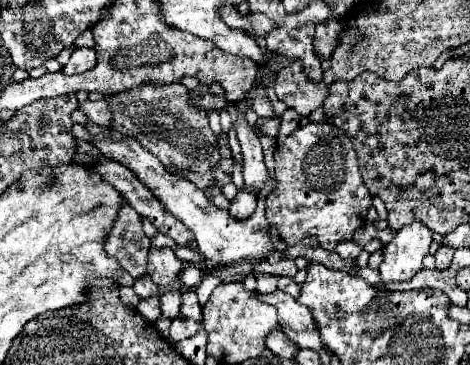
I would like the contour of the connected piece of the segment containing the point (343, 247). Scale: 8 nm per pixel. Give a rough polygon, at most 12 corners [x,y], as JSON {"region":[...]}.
{"region":[[354,240],[336,244],[336,252],[342,258],[356,258],[362,246]]}

